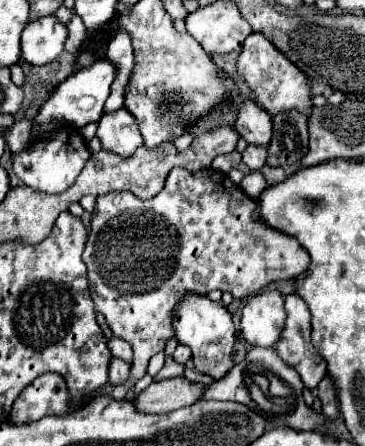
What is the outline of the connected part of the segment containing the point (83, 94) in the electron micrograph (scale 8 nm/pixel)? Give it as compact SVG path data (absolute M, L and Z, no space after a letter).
M97 59L93 65L83 67L77 73L69 75L63 83L59 83L53 89L51 97L47 99L47 103L41 107L39 115L35 117L31 139L35 139L37 133L49 135L49 131L53 131L53 127L57 127L57 123L73 123L73 127L81 129L87 123L99 121L103 115L103 105L109 97L111 83L115 81L115 77L117 77L117 67L109 59Z

